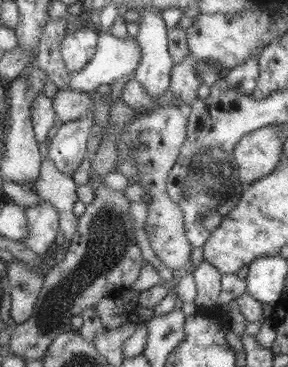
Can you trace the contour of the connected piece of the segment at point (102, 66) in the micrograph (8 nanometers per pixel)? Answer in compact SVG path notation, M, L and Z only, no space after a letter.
M99 31L93 57L79 71L70 73L67 88L95 96L98 85L110 85L131 75L141 61L141 54L141 46L135 38L117 38Z

